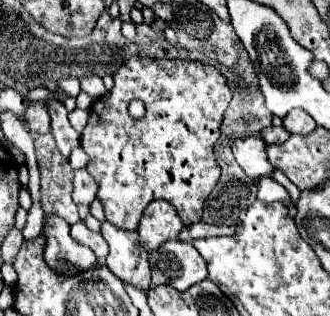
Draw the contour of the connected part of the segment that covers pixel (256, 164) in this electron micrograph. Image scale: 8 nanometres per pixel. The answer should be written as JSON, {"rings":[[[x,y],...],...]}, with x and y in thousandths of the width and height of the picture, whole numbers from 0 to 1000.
{"rings":[[[727,434],[703,453],[703,484],[739,547],[764,566],[788,566],[836,541],[806,491],[806,453],[794,434]]]}

